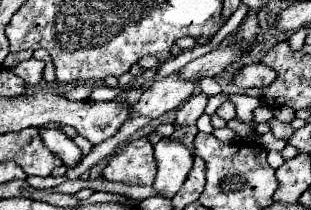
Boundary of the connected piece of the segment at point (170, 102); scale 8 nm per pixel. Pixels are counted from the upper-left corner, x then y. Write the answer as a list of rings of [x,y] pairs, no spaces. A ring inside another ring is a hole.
[[[176,75],[164,77],[160,81],[156,81],[142,97],[136,105],[130,107],[130,117],[150,117],[150,119],[158,119],[160,115],[180,107],[190,95],[194,93],[194,83],[182,81]]]

